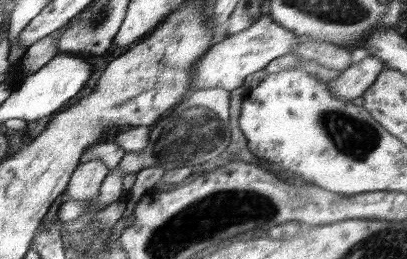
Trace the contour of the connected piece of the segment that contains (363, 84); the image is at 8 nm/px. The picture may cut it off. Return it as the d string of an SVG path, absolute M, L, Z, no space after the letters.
M369 54L361 62L351 64L337 75L337 79L327 82L331 88L331 94L343 98L343 100L352 100L361 97L368 87L375 83L377 75L381 73L384 62L378 57Z

